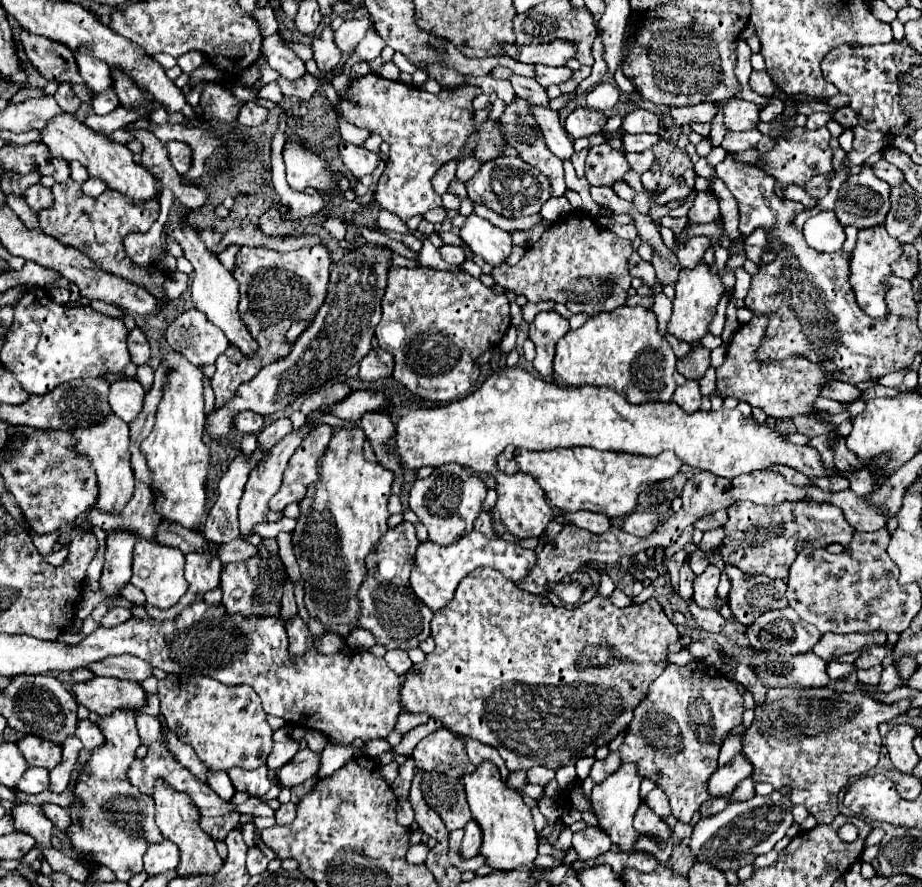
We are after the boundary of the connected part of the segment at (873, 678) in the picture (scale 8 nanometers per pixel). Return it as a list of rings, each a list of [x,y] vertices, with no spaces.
[[[875,666],[871,670],[857,670],[857,680],[867,686],[877,686],[881,672],[883,672],[883,666]]]

